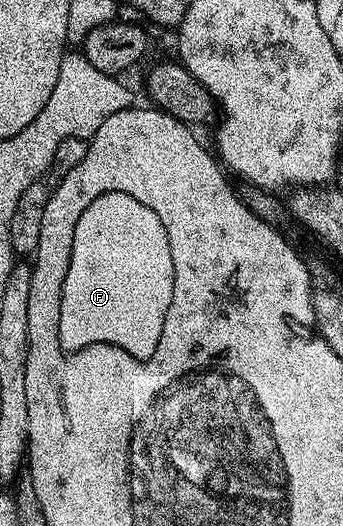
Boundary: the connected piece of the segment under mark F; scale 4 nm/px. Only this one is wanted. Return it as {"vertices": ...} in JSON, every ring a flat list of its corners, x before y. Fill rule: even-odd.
{"vertices":[[125,195,97,199,85,211,81,227,77,227,77,247,73,247,73,267,69,267,69,283,65,283,65,307,61,307,61,339,65,339,65,347,85,347,93,339,109,339,109,343,129,347,133,355,149,355,153,343,157,343,157,331,161,331,165,303,169,303,169,247,165,247,161,223,141,203,125,199]]}

